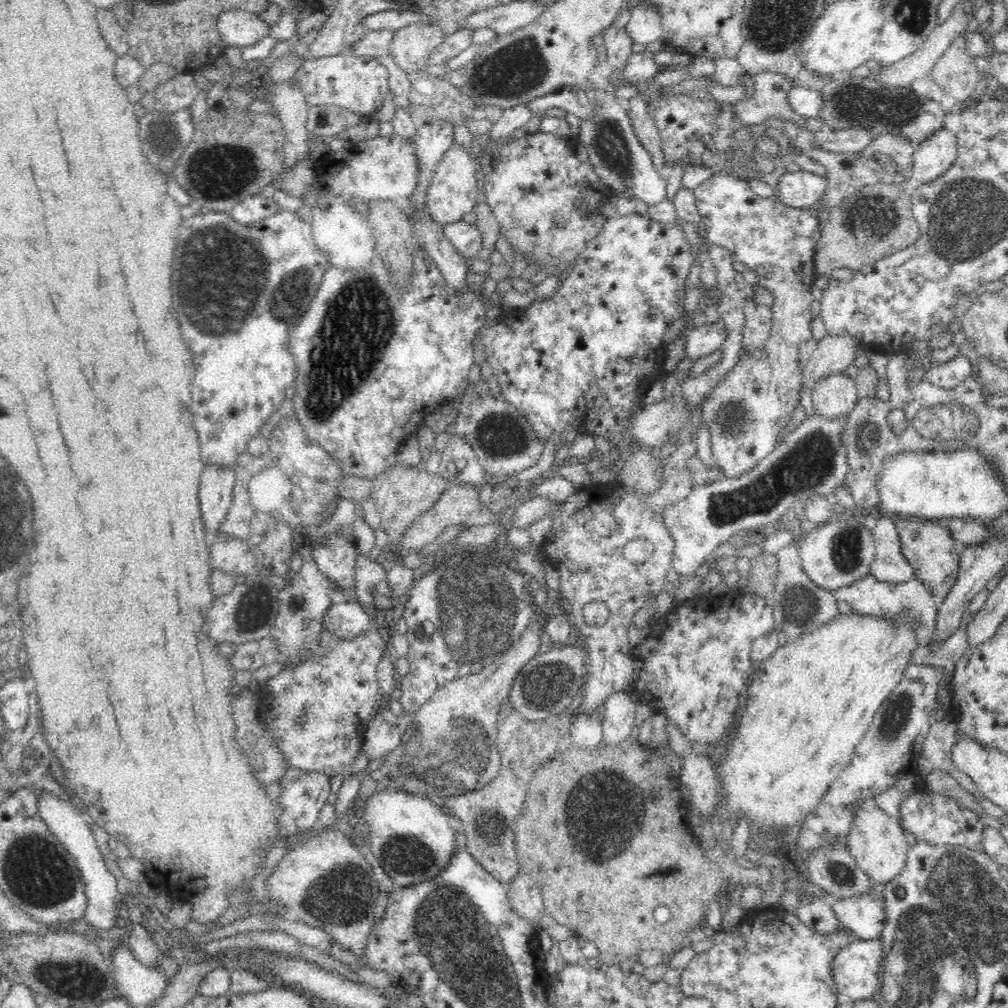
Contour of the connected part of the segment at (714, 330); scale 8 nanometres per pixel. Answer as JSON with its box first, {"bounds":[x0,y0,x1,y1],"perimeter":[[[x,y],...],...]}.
{"bounds":[685,317,727,361],"perimeter":[[[721,317],[717,323],[708,324],[698,321],[693,329],[686,335],[685,357],[693,361],[707,354],[712,354],[722,348],[726,342],[727,330]]]}

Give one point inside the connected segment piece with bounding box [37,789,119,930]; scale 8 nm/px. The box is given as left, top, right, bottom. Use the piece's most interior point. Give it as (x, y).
(70, 825)

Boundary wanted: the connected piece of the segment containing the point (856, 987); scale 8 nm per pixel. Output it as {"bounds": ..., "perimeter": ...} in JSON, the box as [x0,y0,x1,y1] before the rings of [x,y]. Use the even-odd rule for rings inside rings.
{"bounds":[831,939,883,1000],"perimeter":[[[856,939],[840,949],[831,962],[838,994],[852,1000],[870,999],[881,988],[883,941]]]}

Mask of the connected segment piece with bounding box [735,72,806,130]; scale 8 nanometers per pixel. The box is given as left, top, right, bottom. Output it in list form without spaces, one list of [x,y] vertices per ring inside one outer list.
[[[764,72],[754,76],[755,92],[750,98],[735,104],[736,119],[742,125],[760,125],[770,118],[792,120],[806,130],[806,118],[796,115],[788,103],[788,92],[794,88],[793,79],[786,75]]]

